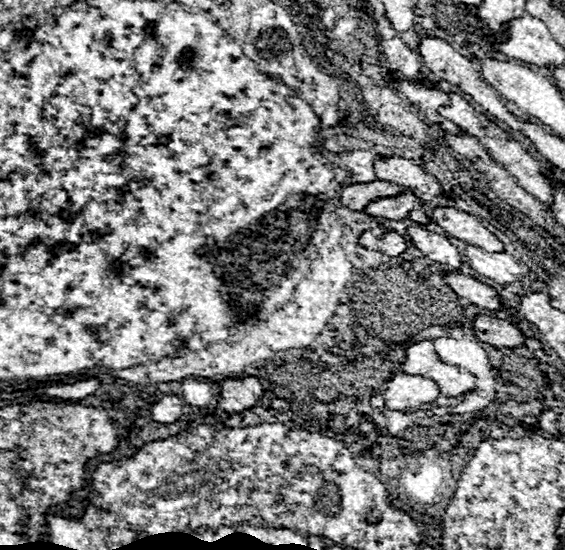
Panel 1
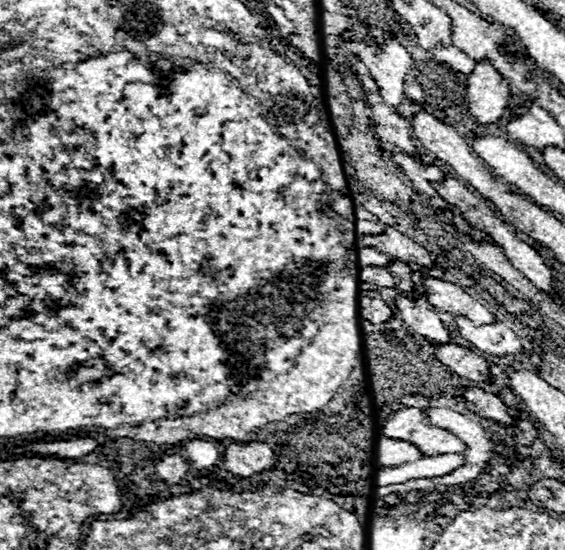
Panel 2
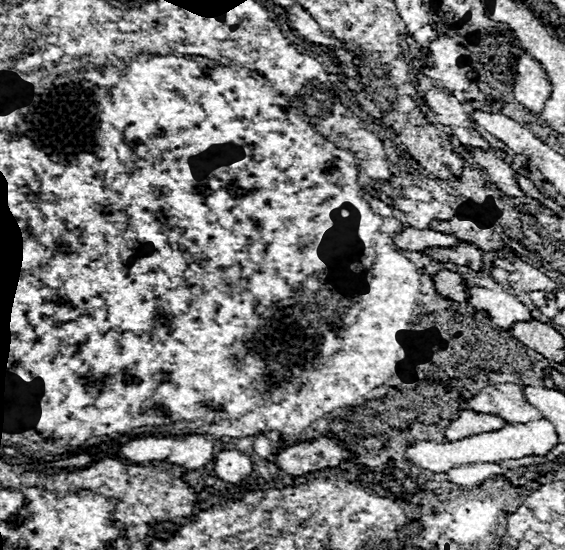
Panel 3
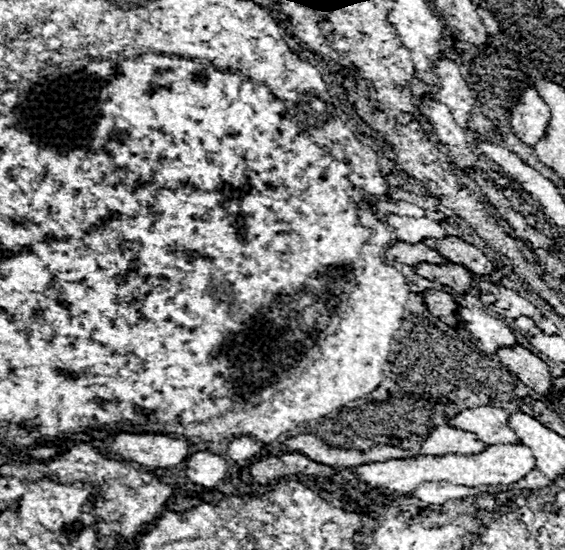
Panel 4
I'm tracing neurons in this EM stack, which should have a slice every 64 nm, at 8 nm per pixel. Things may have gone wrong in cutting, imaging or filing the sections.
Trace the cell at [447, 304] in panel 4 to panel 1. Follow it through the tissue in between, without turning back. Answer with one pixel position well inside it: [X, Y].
[385, 241]

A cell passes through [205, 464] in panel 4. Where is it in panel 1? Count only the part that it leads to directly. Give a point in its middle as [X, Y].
[167, 411]

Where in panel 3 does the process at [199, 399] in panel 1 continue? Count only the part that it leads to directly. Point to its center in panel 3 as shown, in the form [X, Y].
[263, 447]

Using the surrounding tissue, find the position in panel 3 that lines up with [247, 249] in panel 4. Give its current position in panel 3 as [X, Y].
[262, 246]

